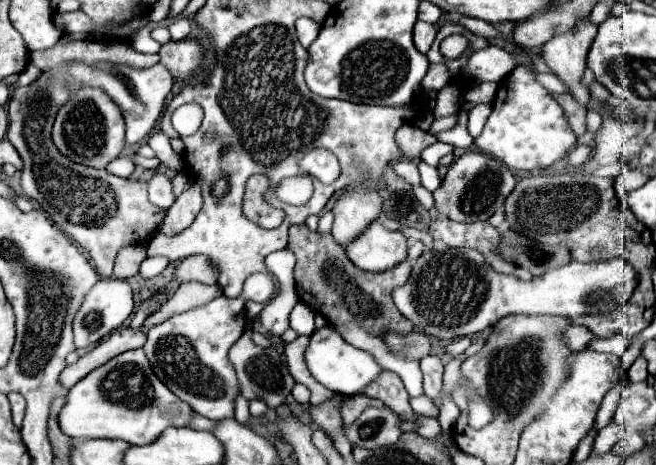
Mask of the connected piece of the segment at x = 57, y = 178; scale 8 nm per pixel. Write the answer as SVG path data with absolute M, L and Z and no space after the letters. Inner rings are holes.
M69 63L45 71L35 83L17 87L7 111L9 131L7 139L19 151L25 167L21 173L23 195L37 201L45 213L59 225L59 229L71 235L91 257L101 277L111 277L113 263L119 249L135 243L148 243L165 219L167 209L155 207L147 199L145 181L131 181L109 175L105 169L93 169L81 163L69 161L59 153L51 139L51 127L59 107L69 99L69 91L79 85L101 87L121 107L127 123L127 143L143 141L155 127L165 97L171 93L173 77L161 63L149 69L135 71L129 65L111 63Z

